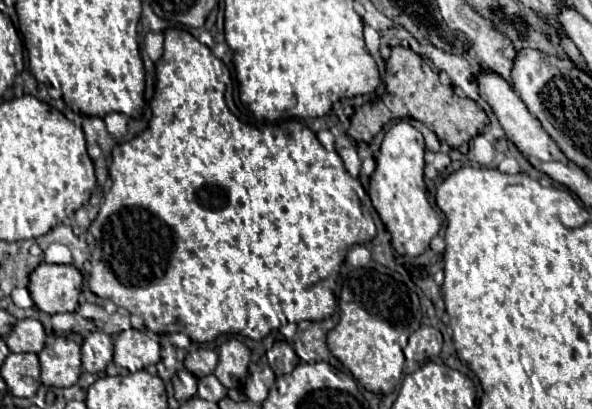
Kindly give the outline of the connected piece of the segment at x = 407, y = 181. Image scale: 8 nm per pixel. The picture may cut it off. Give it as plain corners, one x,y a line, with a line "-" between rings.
396,122
384,136
382,152
368,186
372,206
392,234
394,250
406,256
420,256
442,226
436,210
426,198
424,152
426,146
422,134
408,122

